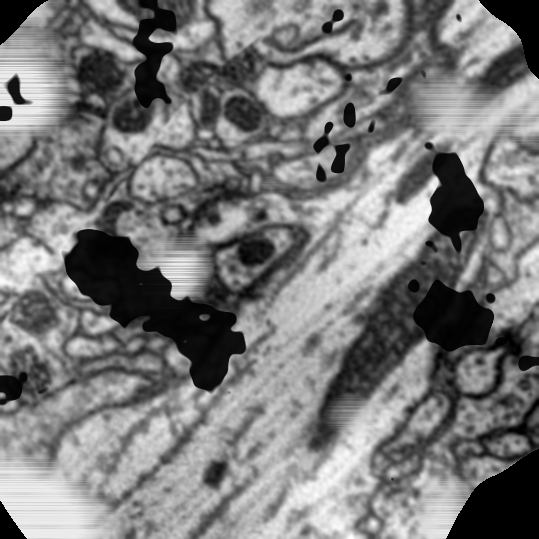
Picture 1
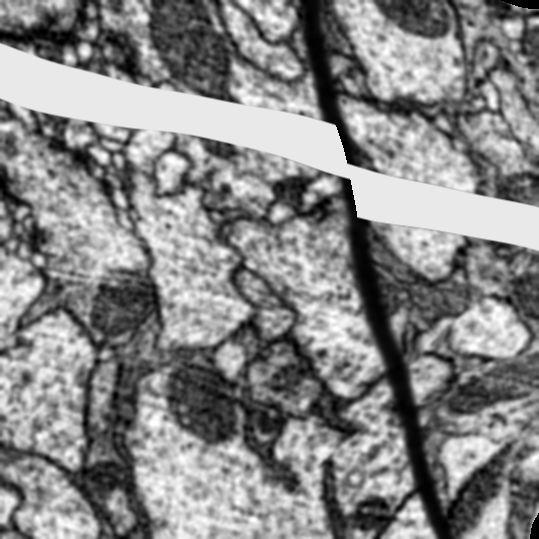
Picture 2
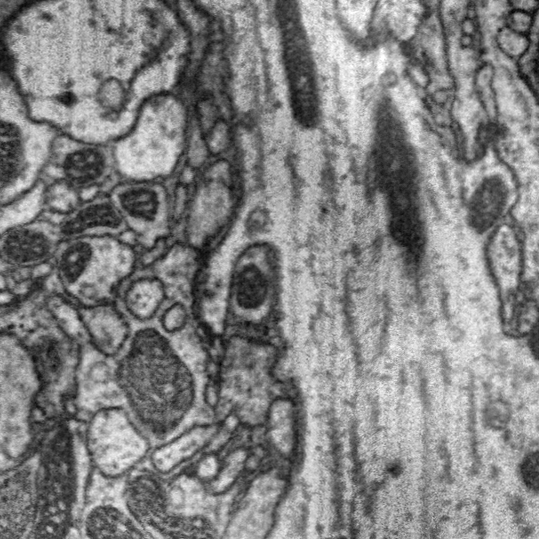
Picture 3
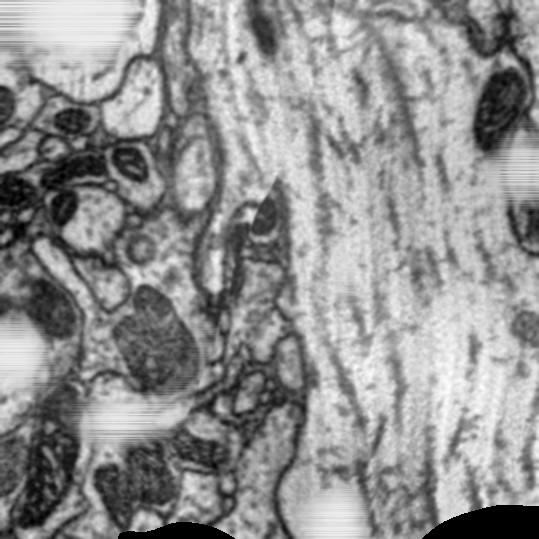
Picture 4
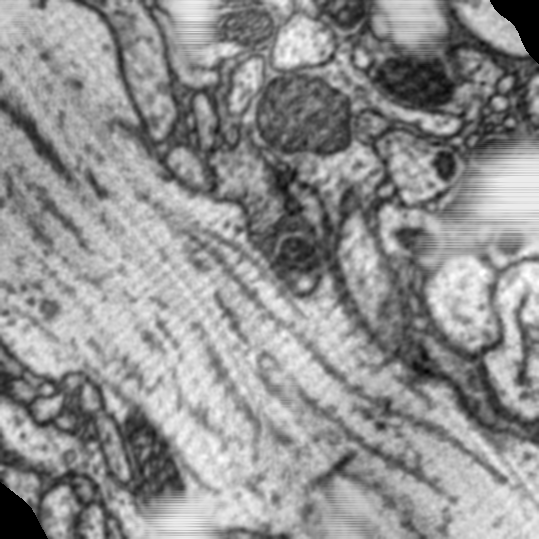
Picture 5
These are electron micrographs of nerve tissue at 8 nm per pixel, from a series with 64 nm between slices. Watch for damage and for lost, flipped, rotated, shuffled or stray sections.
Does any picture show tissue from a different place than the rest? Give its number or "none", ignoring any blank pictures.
2

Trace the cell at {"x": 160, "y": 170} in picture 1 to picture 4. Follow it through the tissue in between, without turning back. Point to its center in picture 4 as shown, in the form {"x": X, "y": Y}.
{"x": 142, "y": 250}

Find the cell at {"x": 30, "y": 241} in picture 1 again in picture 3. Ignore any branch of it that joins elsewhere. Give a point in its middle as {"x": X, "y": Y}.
{"x": 113, "y": 445}

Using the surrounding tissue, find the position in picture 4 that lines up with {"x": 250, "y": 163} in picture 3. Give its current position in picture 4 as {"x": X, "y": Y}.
{"x": 227, "y": 118}

